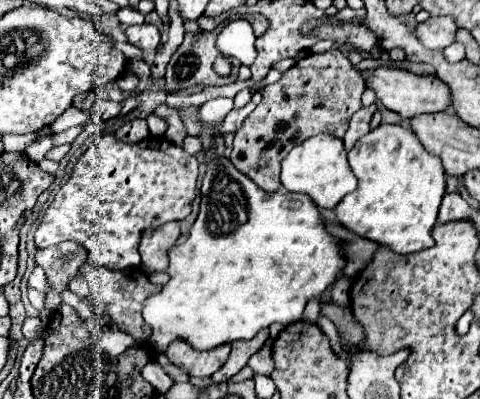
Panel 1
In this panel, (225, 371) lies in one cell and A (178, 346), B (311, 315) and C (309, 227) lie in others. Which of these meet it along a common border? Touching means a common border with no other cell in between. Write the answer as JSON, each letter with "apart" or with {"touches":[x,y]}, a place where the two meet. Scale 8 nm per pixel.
{"A":{"touches":[225,361]},"B":"apart","C":{"touches":[250,338]}}

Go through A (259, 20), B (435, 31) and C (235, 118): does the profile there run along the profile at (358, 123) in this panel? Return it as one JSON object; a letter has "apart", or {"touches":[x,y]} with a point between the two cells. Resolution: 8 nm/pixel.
{"A":"apart","B":"apart","C":"apart"}

